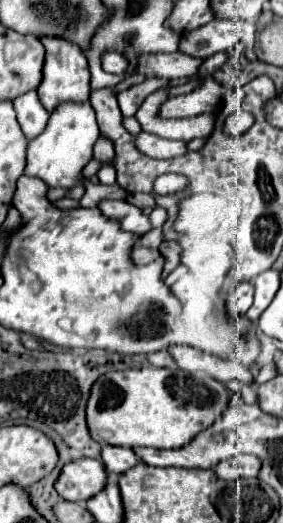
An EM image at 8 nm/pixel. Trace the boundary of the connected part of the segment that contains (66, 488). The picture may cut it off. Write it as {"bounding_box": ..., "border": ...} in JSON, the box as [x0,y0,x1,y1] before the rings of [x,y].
{"bounding_box":[55,458,107,502],"border":[[[81,458],[69,462],[61,470],[55,488],[63,500],[87,502],[89,498],[93,498],[93,494],[99,494],[103,490],[105,480],[107,470],[101,460]]]}

